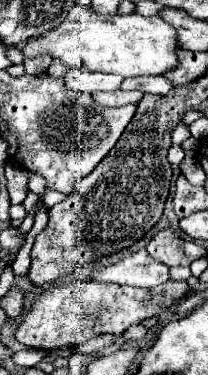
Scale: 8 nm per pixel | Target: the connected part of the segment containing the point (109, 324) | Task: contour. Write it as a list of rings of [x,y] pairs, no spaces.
[[[169,280],[155,288],[135,288],[105,282],[73,282],[67,286],[51,286],[39,296],[23,324],[17,328],[17,340],[35,350],[57,350],[81,346],[91,338],[111,334],[121,336],[129,326],[141,324],[145,318],[159,316],[189,292],[187,282]]]

